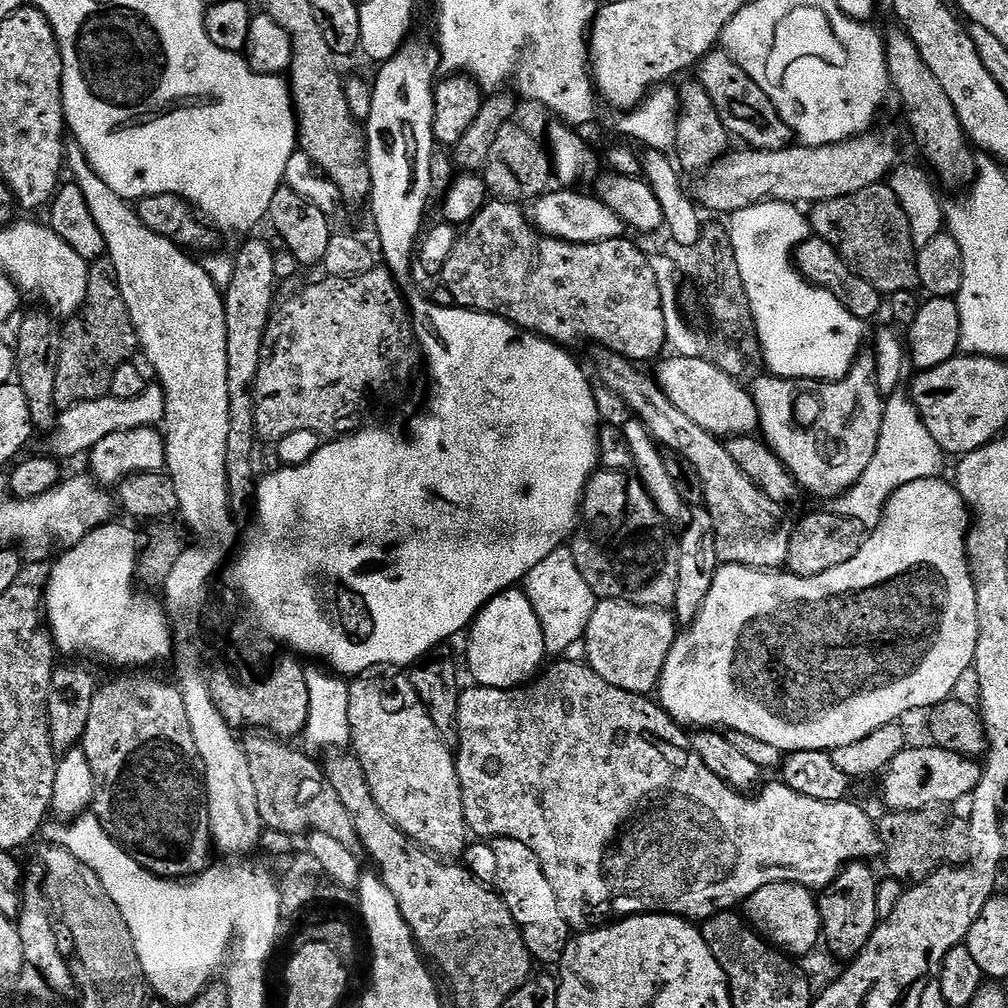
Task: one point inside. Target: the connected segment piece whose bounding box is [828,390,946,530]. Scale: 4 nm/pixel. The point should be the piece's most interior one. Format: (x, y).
(906, 452)

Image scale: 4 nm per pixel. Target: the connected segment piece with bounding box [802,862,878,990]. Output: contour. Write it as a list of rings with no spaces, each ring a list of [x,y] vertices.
[[[853,862],[843,868],[834,878],[834,882],[830,882],[828,887],[819,893],[822,944],[823,947],[828,947],[828,952],[813,950],[802,960],[803,975],[813,989],[823,990],[830,987],[842,971],[842,964],[836,961],[836,956],[844,960],[843,962],[855,960],[876,930],[878,915],[876,916],[876,908],[872,905],[876,900],[876,876],[866,865],[860,863]]]

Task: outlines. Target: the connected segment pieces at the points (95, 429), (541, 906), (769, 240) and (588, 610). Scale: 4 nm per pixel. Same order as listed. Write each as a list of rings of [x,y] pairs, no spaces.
[[[149,386],[142,394],[138,394],[138,398],[129,400],[105,394],[96,400],[78,402],[59,413],[58,427],[54,432],[56,448],[64,456],[83,457],[91,452],[95,444],[102,442],[102,438],[110,438],[110,434],[135,428],[151,428],[159,425],[163,418],[164,397],[159,387]]]
[[[498,836],[491,841],[491,845],[494,859],[498,862],[494,881],[495,891],[500,893],[504,905],[516,920],[516,925],[523,931],[524,945],[533,961],[540,963],[541,960],[544,964],[559,965],[570,943],[570,929],[566,918],[562,918],[554,886],[550,886],[539,858],[534,854],[534,850],[530,850],[530,846],[514,838]]]
[[[766,200],[763,204],[738,210],[727,217],[728,237],[734,258],[738,258],[738,274],[742,274],[748,309],[752,311],[756,336],[760,339],[762,364],[768,367],[765,369],[784,380],[840,380],[852,369],[856,357],[861,355],[860,343],[864,340],[865,325],[833,292],[813,284],[794,267],[794,250],[799,249],[810,236],[809,217],[799,211],[803,212],[797,205],[784,204],[780,200]]]
[[[561,546],[554,550],[554,554],[546,554],[534,570],[530,570],[522,581],[522,591],[528,595],[530,606],[534,606],[534,614],[538,614],[538,622],[542,626],[544,635],[544,650],[549,657],[560,658],[576,643],[583,641],[588,635],[588,626],[592,623],[592,616],[596,612],[598,597],[586,586],[586,578],[582,578],[582,570],[578,570],[578,562],[574,562],[571,547]]]

